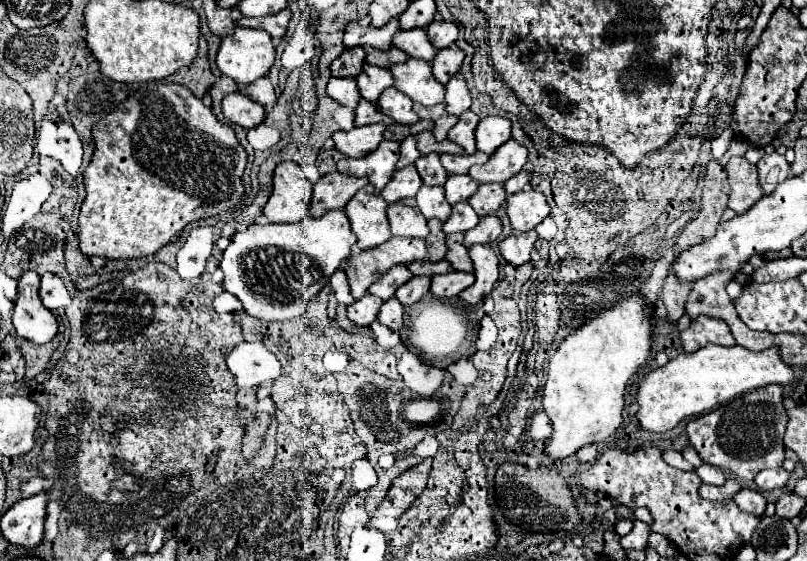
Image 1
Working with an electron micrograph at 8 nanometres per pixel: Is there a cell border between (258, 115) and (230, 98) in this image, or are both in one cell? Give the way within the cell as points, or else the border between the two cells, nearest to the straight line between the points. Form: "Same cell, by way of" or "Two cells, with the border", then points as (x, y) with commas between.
Same cell, by way of (249, 105)

